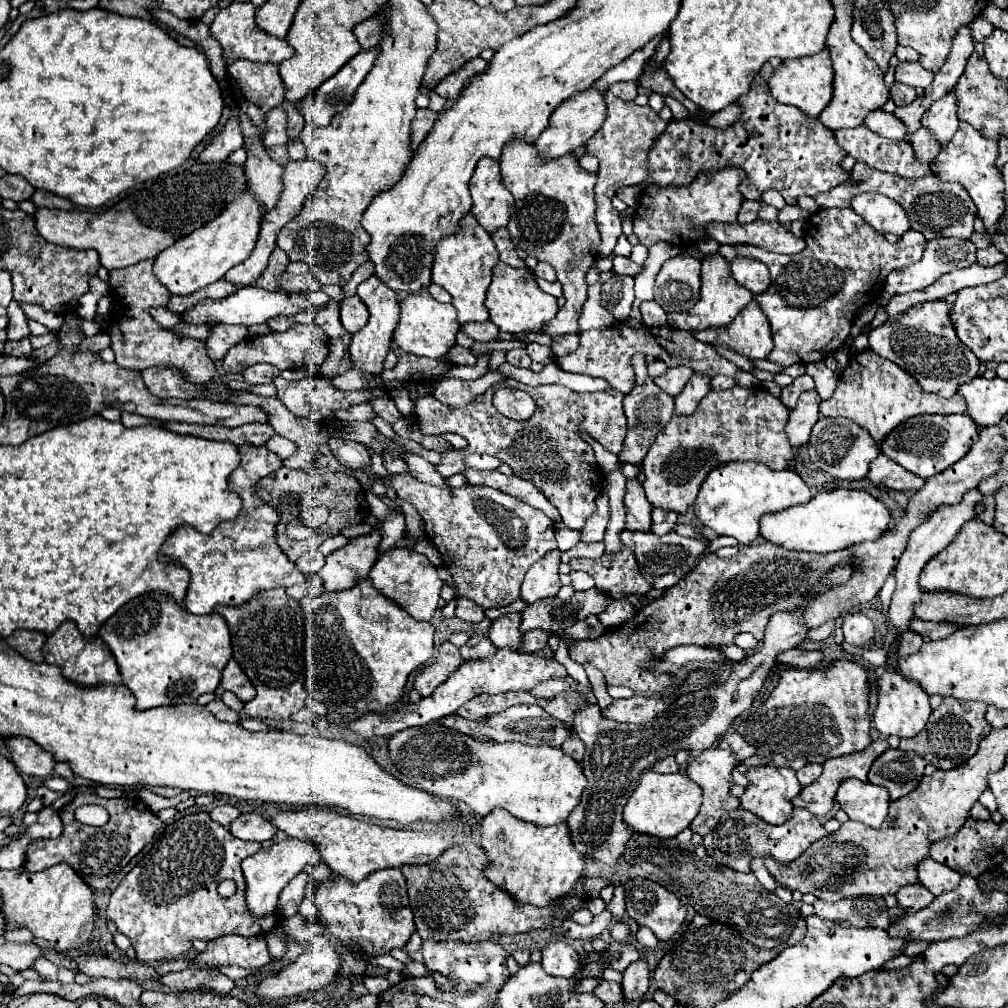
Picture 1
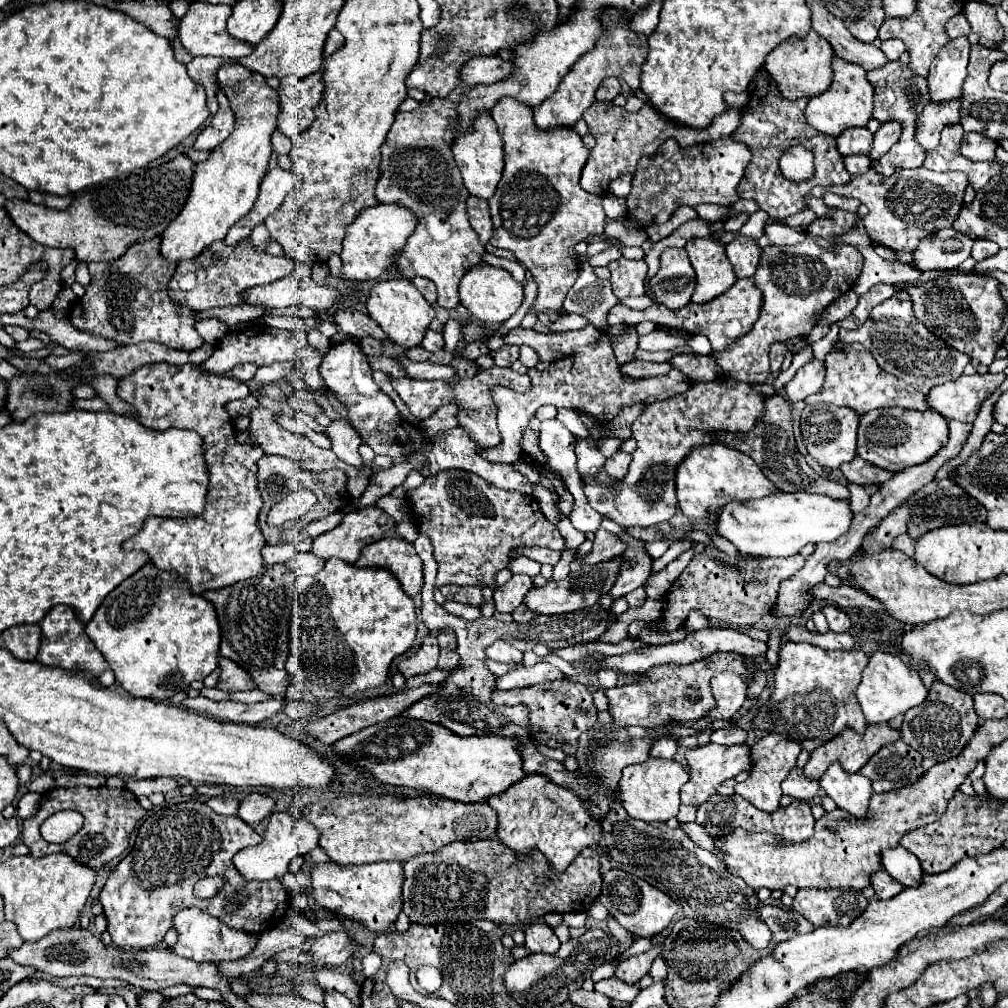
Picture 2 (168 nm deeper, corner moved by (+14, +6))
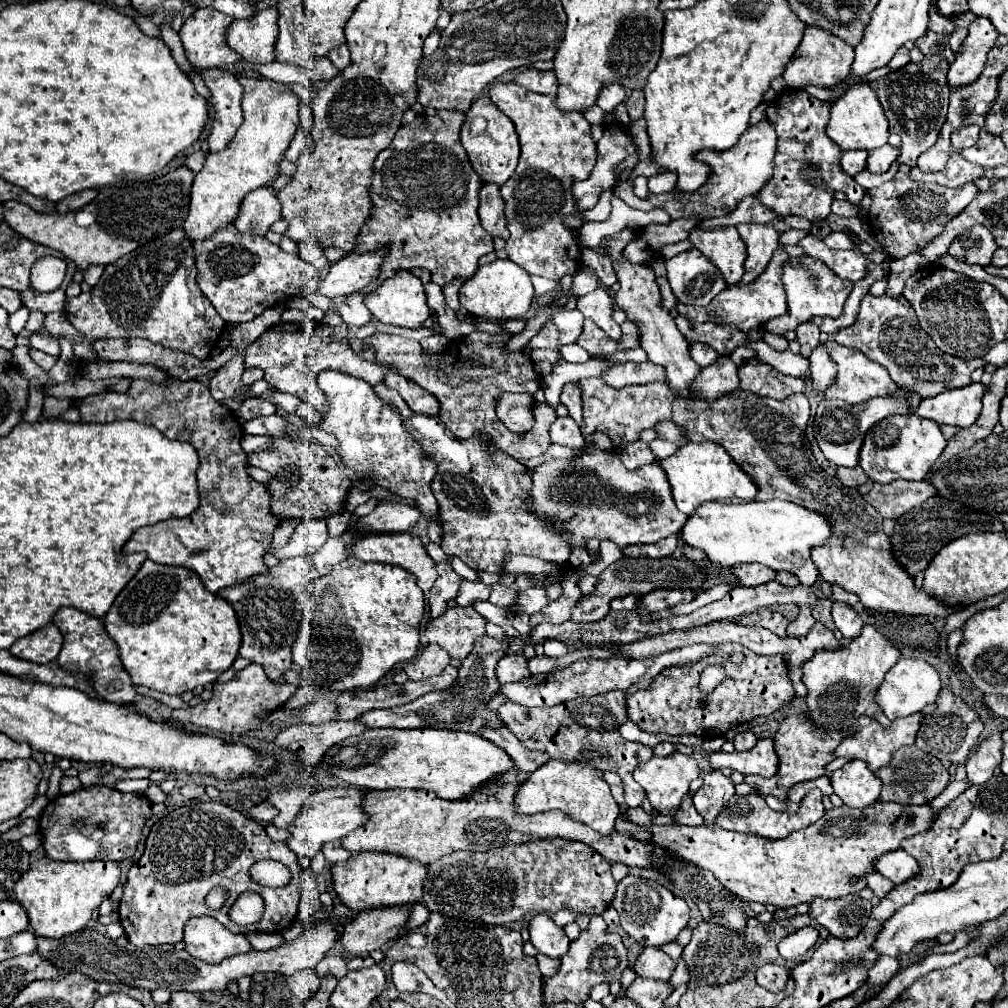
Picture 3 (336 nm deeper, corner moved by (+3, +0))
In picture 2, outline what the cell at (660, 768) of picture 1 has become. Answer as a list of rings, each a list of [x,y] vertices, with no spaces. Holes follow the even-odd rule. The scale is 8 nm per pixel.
[[[662,737],[662,739],[658,739],[658,741],[652,745],[650,755],[656,757],[656,759],[672,759],[672,755],[674,755],[676,751],[678,751],[676,739],[666,739],[666,737]]]

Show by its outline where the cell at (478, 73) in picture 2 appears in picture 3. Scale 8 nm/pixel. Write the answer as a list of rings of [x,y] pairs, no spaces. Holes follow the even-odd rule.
[[[523,69],[515,75],[513,79],[517,85],[523,85],[525,89],[531,89],[535,93],[545,93],[545,95],[555,95],[557,93],[557,77],[555,71],[539,71],[539,69]]]

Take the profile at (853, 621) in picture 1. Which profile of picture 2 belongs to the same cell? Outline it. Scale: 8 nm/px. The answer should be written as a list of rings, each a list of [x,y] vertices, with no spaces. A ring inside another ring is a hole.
[[[826,605],[822,607],[822,613],[830,625],[830,631],[834,633],[844,633],[844,631],[850,631],[852,623],[850,623],[850,617],[836,605]]]

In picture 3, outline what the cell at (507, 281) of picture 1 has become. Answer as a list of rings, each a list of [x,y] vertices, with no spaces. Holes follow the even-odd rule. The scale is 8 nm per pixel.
[[[495,259],[493,263],[479,267],[475,275],[469,277],[459,289],[461,307],[487,321],[525,317],[525,313],[531,307],[531,299],[533,299],[533,285],[529,275],[509,259]]]

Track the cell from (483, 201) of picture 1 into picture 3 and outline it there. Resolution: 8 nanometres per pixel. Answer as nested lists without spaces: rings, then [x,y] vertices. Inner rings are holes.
[[[479,97],[473,101],[471,109],[467,111],[467,119],[461,127],[461,143],[469,155],[469,161],[477,175],[485,183],[503,185],[515,171],[519,161],[519,141],[513,121],[497,109],[497,105],[489,97]]]

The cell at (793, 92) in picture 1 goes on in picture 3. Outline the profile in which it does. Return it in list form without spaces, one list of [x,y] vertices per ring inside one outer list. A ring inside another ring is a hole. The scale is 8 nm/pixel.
[[[807,27],[803,41],[801,41],[793,61],[787,65],[783,77],[785,77],[789,87],[803,87],[803,85],[809,85],[809,83],[829,87],[829,85],[843,81],[849,75],[851,61],[853,61],[853,47],[851,45],[847,45],[839,37],[827,33],[819,27]]]

